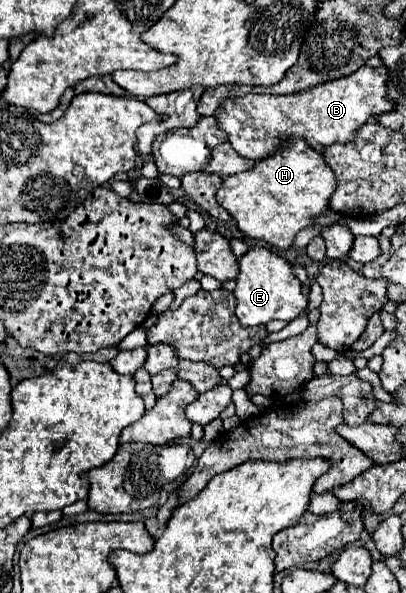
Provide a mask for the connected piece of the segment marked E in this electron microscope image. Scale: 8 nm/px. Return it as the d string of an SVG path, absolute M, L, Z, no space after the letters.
M257 245L249 249L243 257L239 257L237 265L239 265L239 275L235 277L237 285L233 293L237 299L235 315L241 327L265 325L273 319L293 321L305 309L307 301L301 293L301 281L293 275L291 265L271 249Z

